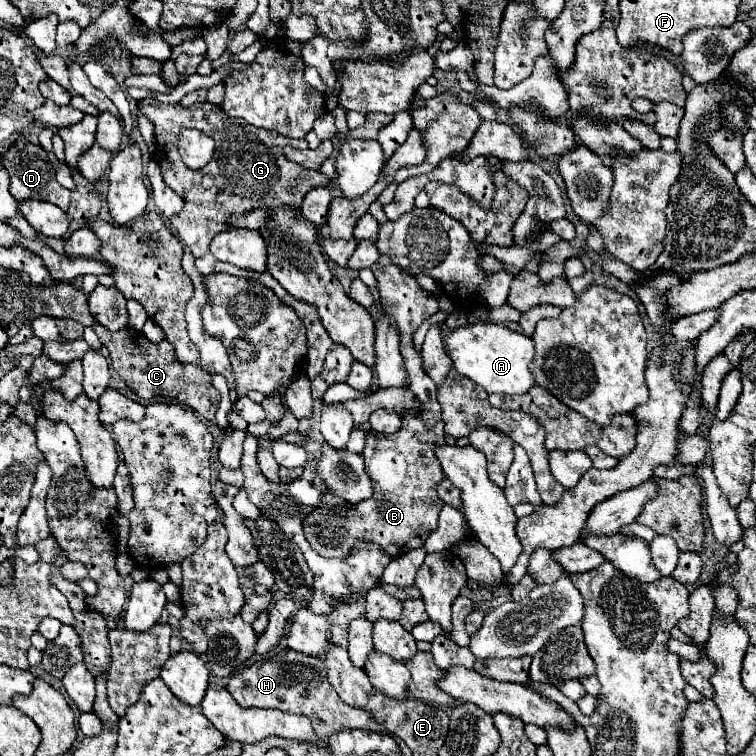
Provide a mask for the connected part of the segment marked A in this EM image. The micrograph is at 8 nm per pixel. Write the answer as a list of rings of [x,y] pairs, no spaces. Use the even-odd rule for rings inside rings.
[[[477,323],[453,329],[449,335],[443,335],[443,347],[451,359],[455,371],[473,383],[481,385],[487,393],[503,395],[521,395],[535,385],[533,375],[529,373],[529,363],[535,357],[535,347],[531,337],[515,333],[505,325],[495,323]]]

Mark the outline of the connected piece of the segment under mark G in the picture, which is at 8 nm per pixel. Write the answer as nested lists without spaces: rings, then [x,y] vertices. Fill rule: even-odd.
[[[143,99],[139,101],[139,109],[155,123],[155,161],[161,167],[163,181],[185,199],[183,211],[171,217],[171,227],[195,257],[209,253],[211,239],[221,231],[229,231],[233,217],[241,217],[261,207],[299,207],[309,189],[331,185],[331,179],[323,173],[287,161],[287,157],[283,155],[283,147],[295,145],[295,139],[283,137],[275,131],[253,127],[243,119],[231,119],[223,113],[221,107],[207,101],[183,107],[179,103],[159,103],[155,99]],[[185,127],[199,129],[215,141],[213,161],[209,161],[199,171],[185,167],[179,159],[177,137]],[[207,175],[213,179],[211,187],[203,187],[203,177]]]

